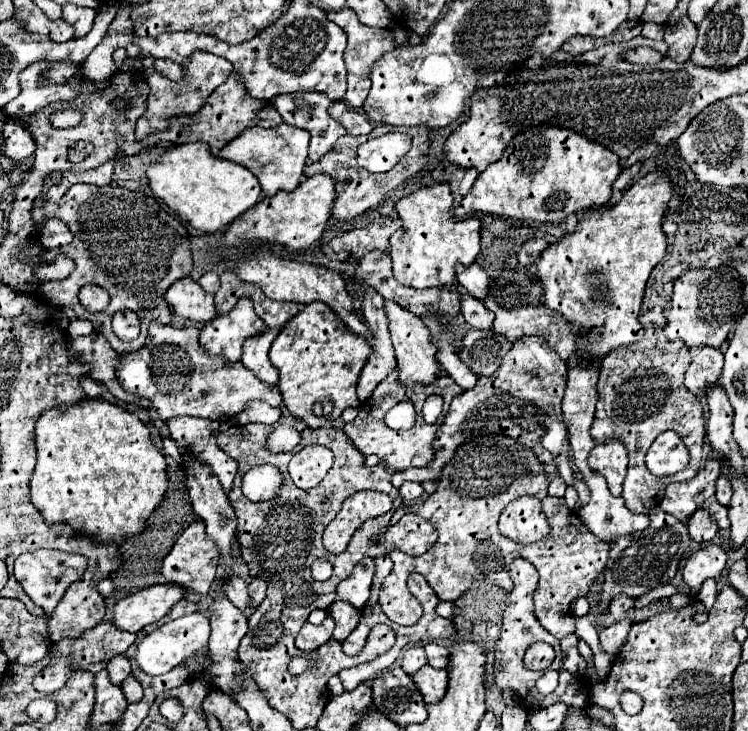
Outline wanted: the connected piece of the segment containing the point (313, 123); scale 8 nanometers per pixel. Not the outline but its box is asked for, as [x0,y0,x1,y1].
[271,92,343,162]

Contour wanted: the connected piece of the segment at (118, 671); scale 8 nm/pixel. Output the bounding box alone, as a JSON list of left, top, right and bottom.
[107,654,131,686]

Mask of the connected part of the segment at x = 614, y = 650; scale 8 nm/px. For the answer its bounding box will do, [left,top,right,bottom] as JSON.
[599,618,631,656]

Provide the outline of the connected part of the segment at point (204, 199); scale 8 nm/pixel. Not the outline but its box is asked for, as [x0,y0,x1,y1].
[147,142,263,234]

